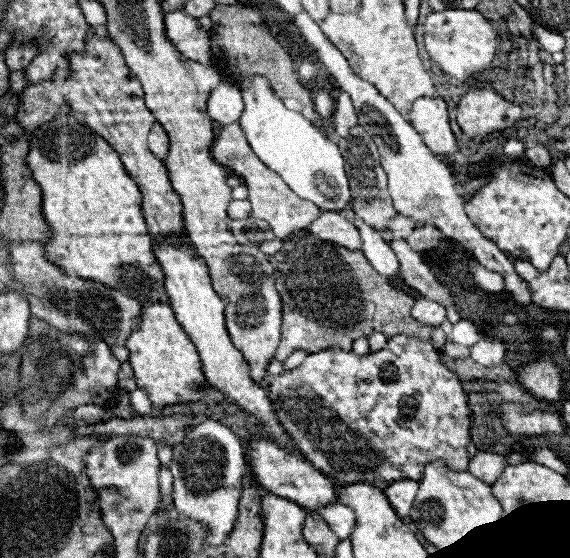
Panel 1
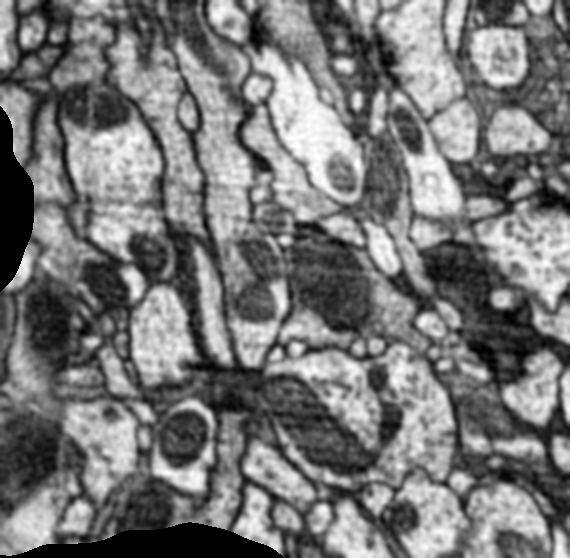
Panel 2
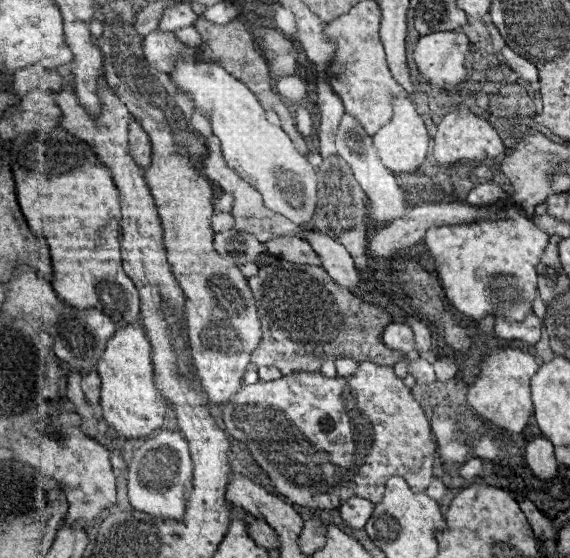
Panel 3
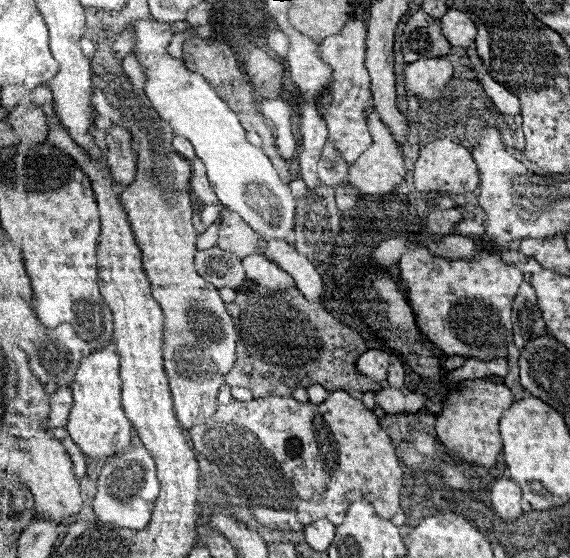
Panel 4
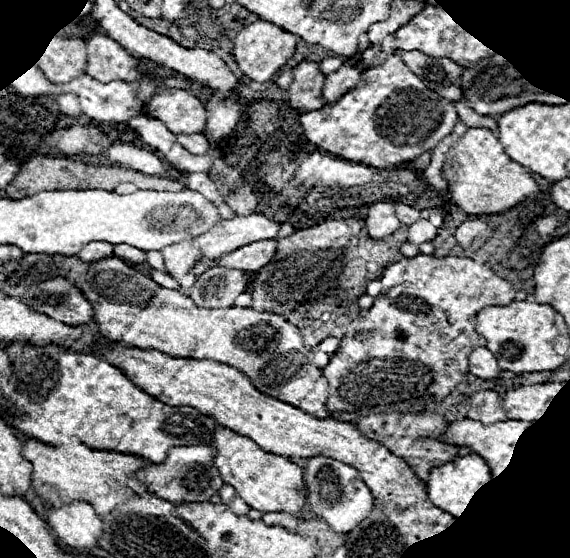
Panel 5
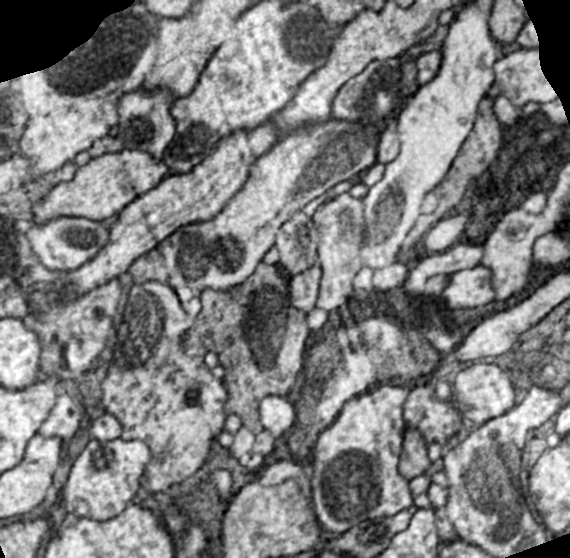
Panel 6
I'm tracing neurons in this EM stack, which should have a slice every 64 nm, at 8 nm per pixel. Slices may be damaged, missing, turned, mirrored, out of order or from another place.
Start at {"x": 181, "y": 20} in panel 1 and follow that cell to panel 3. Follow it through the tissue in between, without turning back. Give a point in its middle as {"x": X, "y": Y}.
{"x": 160, "y": 49}

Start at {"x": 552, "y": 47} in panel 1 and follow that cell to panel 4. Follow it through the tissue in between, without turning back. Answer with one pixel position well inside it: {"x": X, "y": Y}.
{"x": 505, "y": 102}

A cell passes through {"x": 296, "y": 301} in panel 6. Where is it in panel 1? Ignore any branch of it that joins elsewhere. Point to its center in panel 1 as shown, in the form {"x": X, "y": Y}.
{"x": 330, "y": 227}

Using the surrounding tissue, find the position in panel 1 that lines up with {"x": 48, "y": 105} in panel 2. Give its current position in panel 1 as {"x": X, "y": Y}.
{"x": 20, "y": 152}

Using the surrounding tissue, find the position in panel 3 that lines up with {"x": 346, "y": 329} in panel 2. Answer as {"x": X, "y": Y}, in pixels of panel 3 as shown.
{"x": 313, "y": 349}

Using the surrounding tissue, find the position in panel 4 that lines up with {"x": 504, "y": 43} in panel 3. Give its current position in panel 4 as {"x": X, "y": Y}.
{"x": 489, "y": 75}

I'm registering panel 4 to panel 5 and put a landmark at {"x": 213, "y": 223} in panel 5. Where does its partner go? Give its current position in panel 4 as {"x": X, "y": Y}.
{"x": 276, "y": 229}

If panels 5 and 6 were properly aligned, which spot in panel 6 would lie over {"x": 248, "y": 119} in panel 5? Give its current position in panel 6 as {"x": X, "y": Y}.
{"x": 430, "y": 345}

